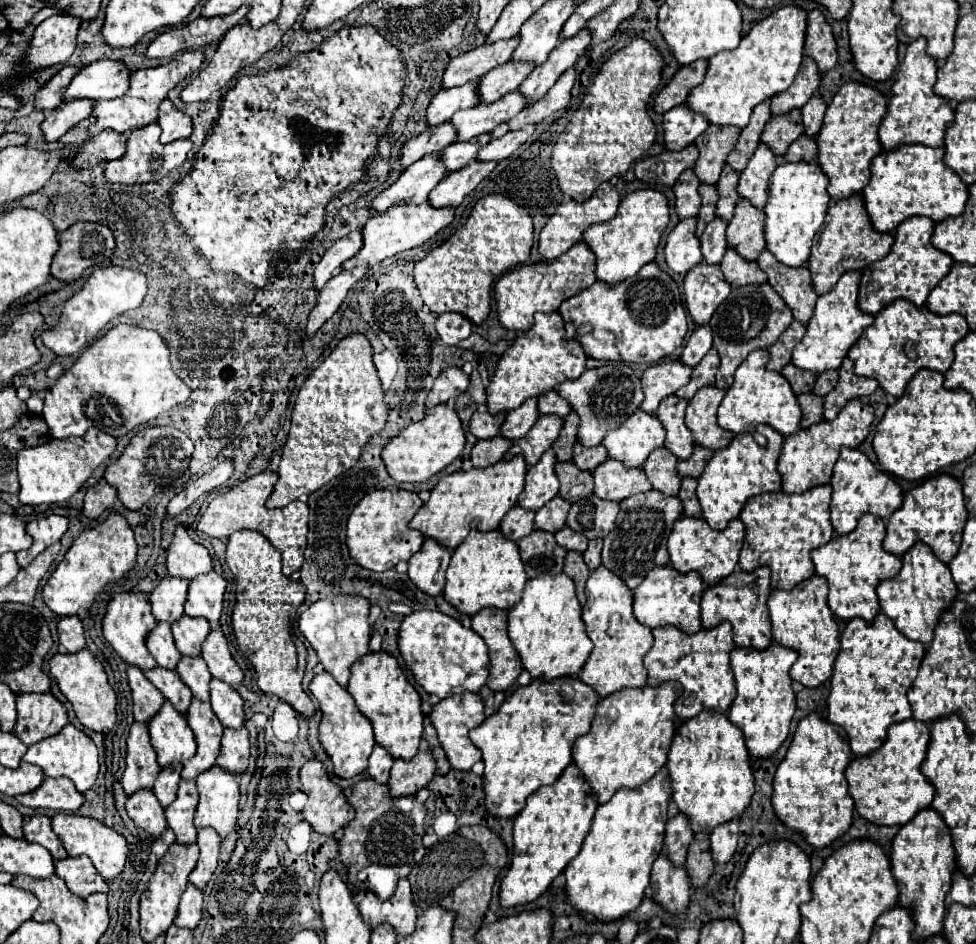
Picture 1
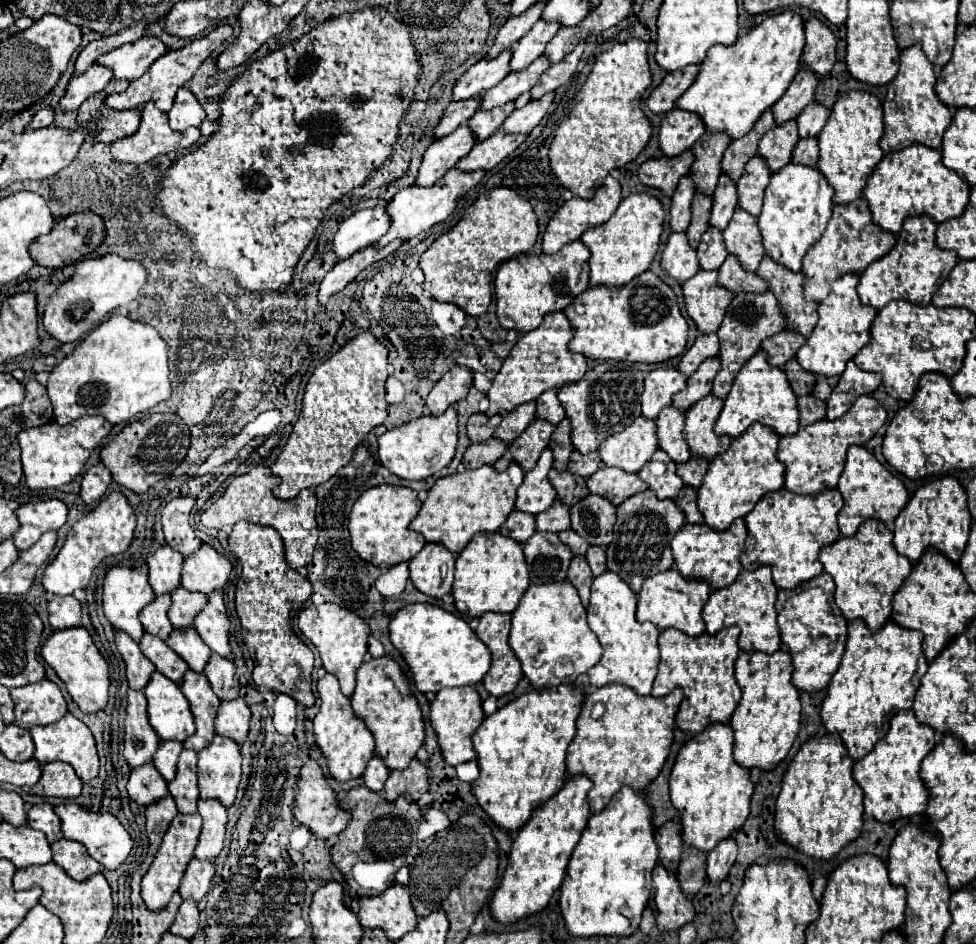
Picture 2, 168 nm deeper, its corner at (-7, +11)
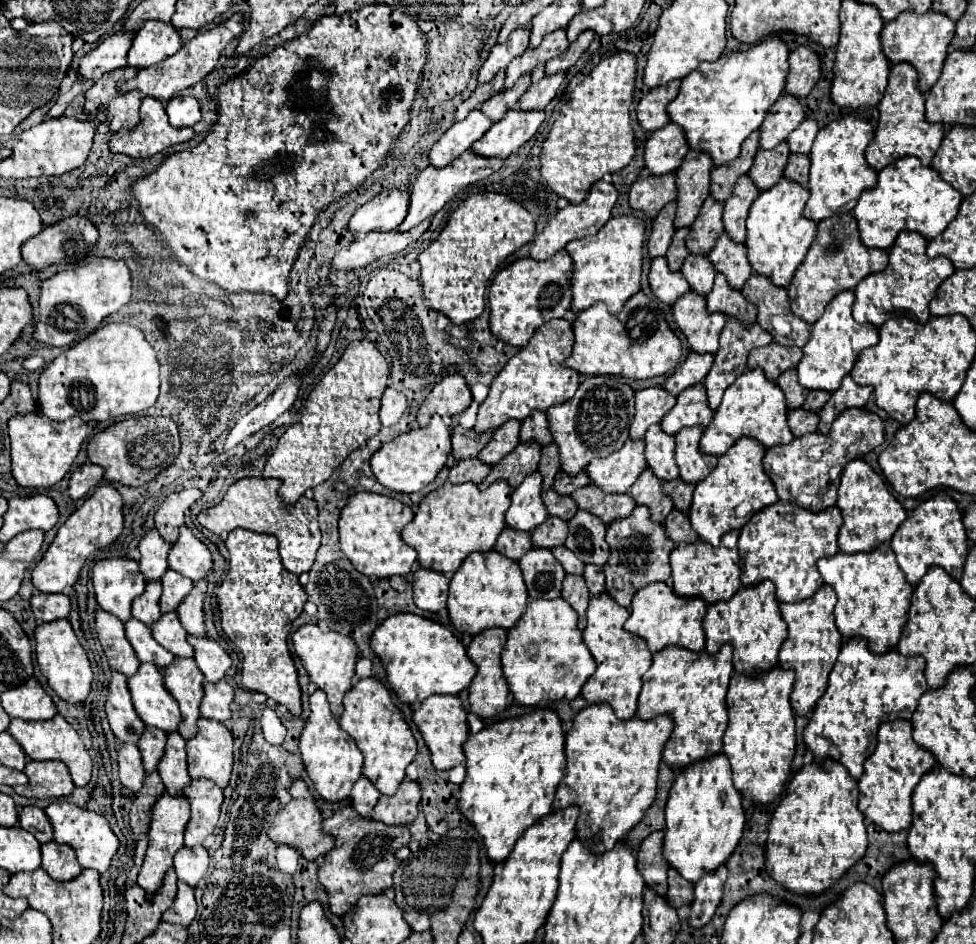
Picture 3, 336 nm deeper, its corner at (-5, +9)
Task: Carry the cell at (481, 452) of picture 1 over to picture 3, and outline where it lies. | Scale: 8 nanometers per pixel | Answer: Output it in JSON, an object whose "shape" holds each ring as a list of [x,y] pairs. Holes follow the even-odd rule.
{"shape":[[[478,457],[476,459],[462,459],[450,469],[450,483],[482,483],[486,475],[492,471],[488,463],[482,463]]]}

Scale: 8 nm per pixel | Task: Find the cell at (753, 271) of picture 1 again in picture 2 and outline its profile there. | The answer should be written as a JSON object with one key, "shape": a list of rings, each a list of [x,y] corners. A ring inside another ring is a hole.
{"shape":[[[726,257],[722,267],[718,269],[718,285],[732,293],[764,293],[768,285],[756,277],[756,273],[744,273],[740,265],[736,265],[734,257]]]}

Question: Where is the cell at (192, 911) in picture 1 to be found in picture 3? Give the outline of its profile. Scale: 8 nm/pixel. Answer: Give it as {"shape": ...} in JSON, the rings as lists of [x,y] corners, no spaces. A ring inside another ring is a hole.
{"shape":[[[182,847],[176,855],[174,855],[174,871],[178,875],[178,879],[190,887],[196,887],[206,871],[208,871],[208,851],[204,847]]]}

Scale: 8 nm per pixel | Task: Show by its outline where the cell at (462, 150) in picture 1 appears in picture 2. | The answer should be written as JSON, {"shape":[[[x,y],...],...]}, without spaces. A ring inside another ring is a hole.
{"shape":[[[514,101],[508,103],[508,105],[502,105],[498,109],[490,109],[490,111],[484,111],[484,109],[478,109],[468,125],[470,129],[476,133],[476,139],[482,141],[482,139],[488,139],[494,131],[500,129],[500,125],[504,123],[504,119],[514,111]]]}

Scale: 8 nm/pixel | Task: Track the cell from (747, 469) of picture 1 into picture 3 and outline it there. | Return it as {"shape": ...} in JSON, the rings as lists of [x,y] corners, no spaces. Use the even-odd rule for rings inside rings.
{"shape":[[[738,439],[738,443],[734,443],[734,447],[730,447],[730,451],[726,451],[726,455],[718,459],[714,471],[710,471],[710,475],[696,485],[688,517],[702,541],[712,543],[716,547],[726,531],[744,527],[756,511],[778,501],[770,477],[766,475],[766,471],[762,471],[764,451],[766,449],[762,449],[760,443],[754,443],[754,439]],[[742,503],[750,505],[750,511],[746,515],[740,515],[736,511]]]}

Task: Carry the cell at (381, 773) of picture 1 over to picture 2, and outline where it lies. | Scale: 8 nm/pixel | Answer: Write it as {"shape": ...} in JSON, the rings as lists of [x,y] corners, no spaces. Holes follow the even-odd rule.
{"shape":[[[372,757],[372,761],[368,763],[366,771],[362,773],[362,779],[364,779],[364,785],[366,785],[370,791],[378,793],[378,791],[384,789],[384,783],[386,783],[388,775],[390,775],[390,773],[388,773],[388,769],[384,769],[384,763],[382,763],[378,757]]]}

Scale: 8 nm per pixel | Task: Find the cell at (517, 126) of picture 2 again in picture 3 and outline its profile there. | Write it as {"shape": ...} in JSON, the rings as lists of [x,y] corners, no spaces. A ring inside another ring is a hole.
{"shape":[[[556,73],[552,77],[544,77],[542,81],[530,85],[522,99],[518,101],[518,107],[522,111],[532,111],[532,109],[544,109],[556,95],[560,83],[564,79],[564,73]]]}

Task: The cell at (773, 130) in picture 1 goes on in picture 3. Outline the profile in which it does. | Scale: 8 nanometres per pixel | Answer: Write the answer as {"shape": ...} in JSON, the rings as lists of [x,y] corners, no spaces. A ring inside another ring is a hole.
{"shape":[[[786,141],[778,143],[776,149],[772,151],[766,151],[766,149],[760,149],[754,157],[754,165],[752,169],[748,171],[748,175],[752,177],[752,181],[756,183],[756,187],[760,191],[764,189],[770,189],[772,185],[776,185],[782,175],[784,175],[784,169],[786,169],[786,161],[788,161],[788,155],[790,155],[790,147]]]}

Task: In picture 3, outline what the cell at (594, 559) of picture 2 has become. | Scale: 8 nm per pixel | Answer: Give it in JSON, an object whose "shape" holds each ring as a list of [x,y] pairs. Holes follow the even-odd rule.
{"shape":[[[586,565],[584,567],[584,579],[586,579],[586,585],[588,585],[592,595],[598,595],[598,593],[604,591],[604,571],[602,571],[602,567]]]}

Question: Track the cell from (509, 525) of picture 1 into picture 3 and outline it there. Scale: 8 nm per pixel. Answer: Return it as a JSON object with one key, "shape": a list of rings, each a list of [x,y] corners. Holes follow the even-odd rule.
{"shape":[[[506,527],[506,529],[500,533],[500,537],[498,537],[496,545],[494,545],[494,549],[496,549],[498,553],[510,557],[512,561],[518,561],[530,547],[532,547],[532,543],[530,543],[530,533],[528,533],[528,531],[514,531],[514,529],[510,529],[510,527]]]}

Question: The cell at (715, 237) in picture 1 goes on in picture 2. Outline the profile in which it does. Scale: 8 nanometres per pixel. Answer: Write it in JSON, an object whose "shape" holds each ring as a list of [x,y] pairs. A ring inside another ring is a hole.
{"shape":[[[708,227],[708,231],[702,235],[702,241],[700,241],[696,253],[698,253],[700,269],[706,269],[706,271],[720,269],[720,265],[728,257],[728,253],[724,253],[722,231]]]}

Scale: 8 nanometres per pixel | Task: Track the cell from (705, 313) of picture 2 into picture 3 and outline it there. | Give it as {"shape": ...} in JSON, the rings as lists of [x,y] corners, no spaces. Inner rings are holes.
{"shape":[[[694,291],[682,295],[672,309],[678,327],[690,343],[690,349],[696,353],[716,353],[726,315],[706,311],[706,299],[702,299],[702,295],[694,295]]]}

